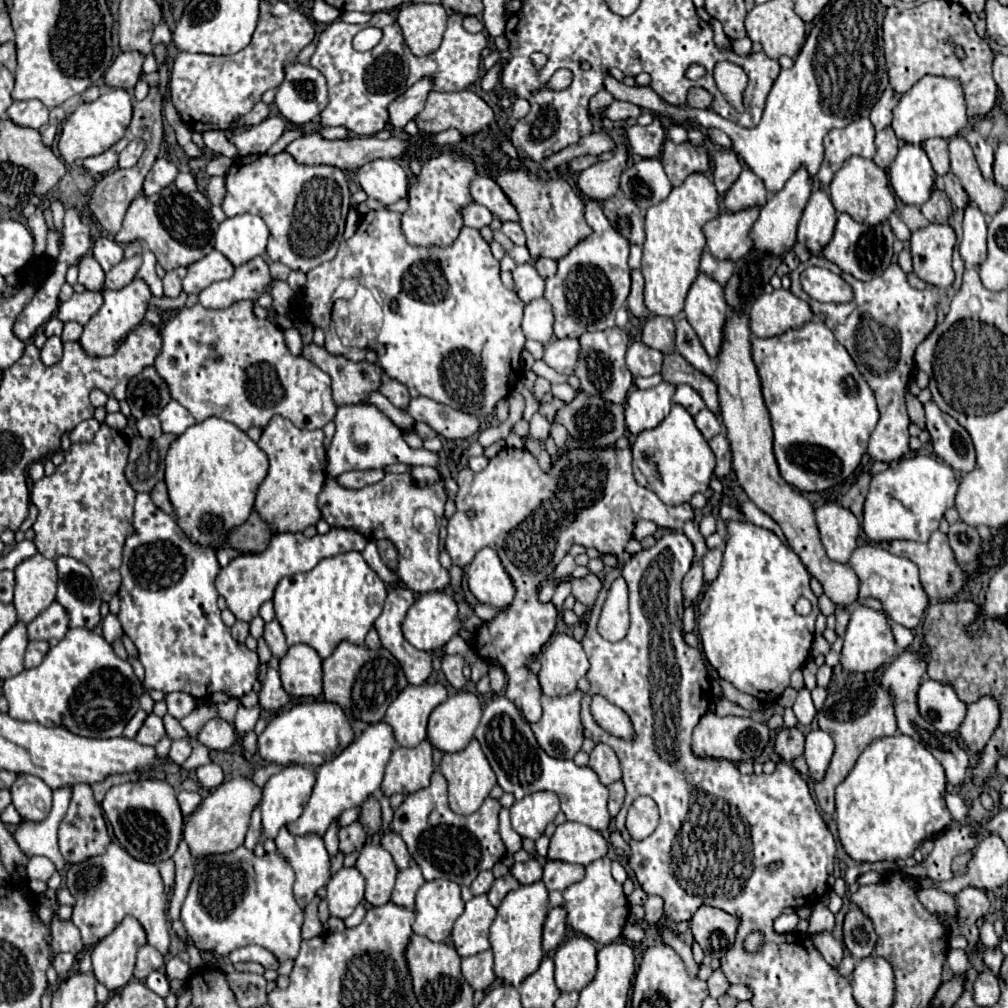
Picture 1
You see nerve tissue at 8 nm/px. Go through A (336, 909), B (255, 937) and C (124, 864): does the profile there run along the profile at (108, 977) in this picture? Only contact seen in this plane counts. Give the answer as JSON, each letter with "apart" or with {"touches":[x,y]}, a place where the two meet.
{"A":"apart","B":"apart","C":{"touches":[112,931]}}

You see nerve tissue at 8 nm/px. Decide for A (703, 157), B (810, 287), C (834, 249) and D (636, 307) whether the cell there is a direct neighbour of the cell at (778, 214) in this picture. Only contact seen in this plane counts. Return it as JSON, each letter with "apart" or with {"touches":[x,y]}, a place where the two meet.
{"A":"apart","B":"apart","C":"apart","D":"apart"}

